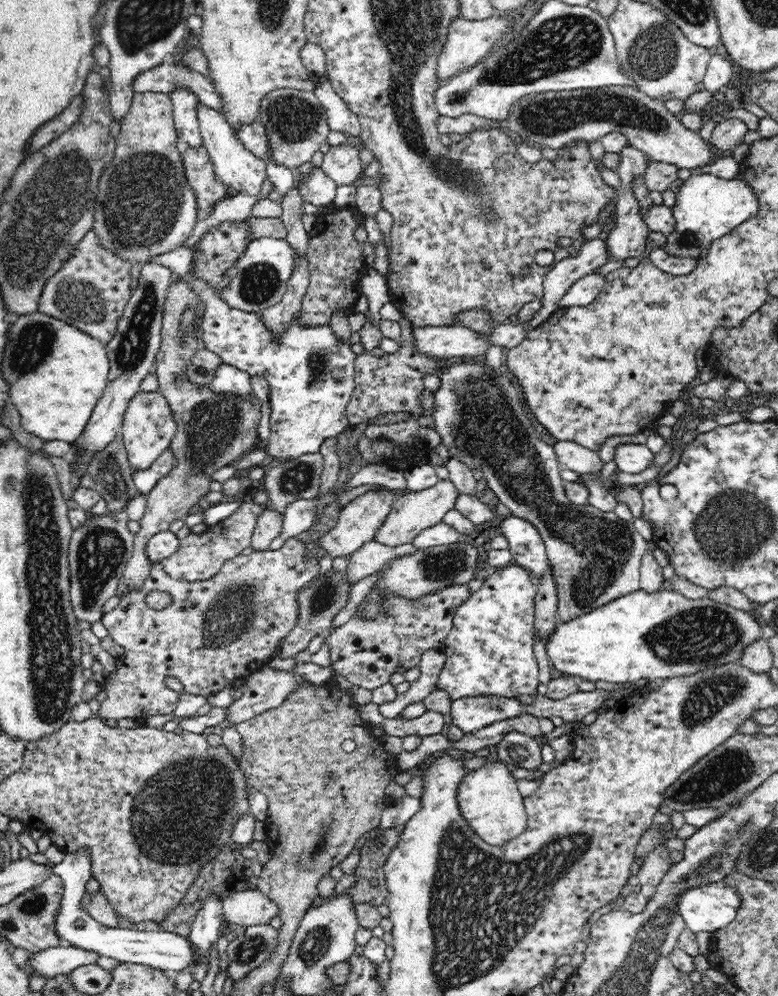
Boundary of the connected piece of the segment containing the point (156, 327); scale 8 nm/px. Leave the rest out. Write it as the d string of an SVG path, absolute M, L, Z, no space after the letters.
M148 261L141 267L137 287L128 300L122 318L116 325L114 338L106 344L107 357L109 358L109 375L106 388L98 406L94 408L92 418L87 420L82 434L71 443L69 455L77 454L75 463L71 466L77 476L82 477L87 472L90 460L104 450L114 436L121 432L123 414L129 405L130 399L140 392L140 386L147 374L154 371L156 354L161 346L162 315L167 292L172 283L172 271L164 265Z

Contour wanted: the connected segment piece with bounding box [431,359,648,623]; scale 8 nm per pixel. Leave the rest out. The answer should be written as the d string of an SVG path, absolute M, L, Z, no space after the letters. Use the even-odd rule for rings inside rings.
M458 359L444 365L436 375L440 378L440 388L432 392L433 428L440 434L449 458L461 460L472 470L482 470L490 490L499 498L500 509L510 509L511 515L531 522L539 532L558 590L559 622L574 620L595 608L637 592L640 589L640 560L648 550L648 541L638 533L632 520L628 522L620 518L615 511L606 512L590 504L570 502L559 473L562 466L553 446L540 440L532 420L524 412L516 392L516 379L503 368L494 371L488 369L484 362L463 362Z

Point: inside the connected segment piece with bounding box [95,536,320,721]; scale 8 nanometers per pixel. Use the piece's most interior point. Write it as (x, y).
(217, 630)

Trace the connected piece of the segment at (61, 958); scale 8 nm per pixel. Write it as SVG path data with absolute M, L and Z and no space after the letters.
M75 946L54 947L35 952L28 958L28 976L56 978L69 974L80 966L94 964L100 957L97 952L76 948Z

